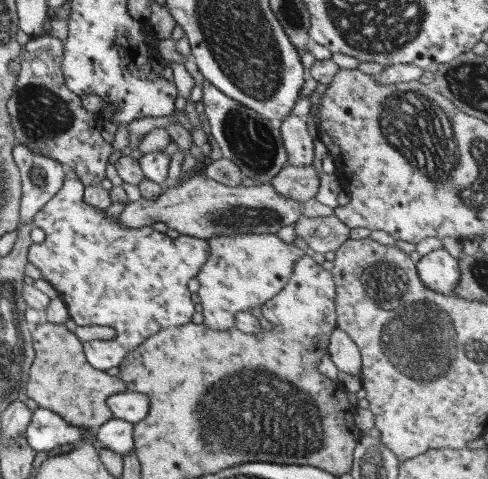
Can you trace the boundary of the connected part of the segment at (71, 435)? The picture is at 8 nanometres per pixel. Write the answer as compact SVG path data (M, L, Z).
M41 407L36 408L30 415L30 420L25 428L23 436L29 444L29 447L37 453L39 453L39 451L47 452L49 449L61 447L63 444L69 445L72 443L73 447L77 447L86 439L92 440L97 446L98 441L94 430L86 430L85 428L72 426L70 423L64 422L54 411L49 411Z

